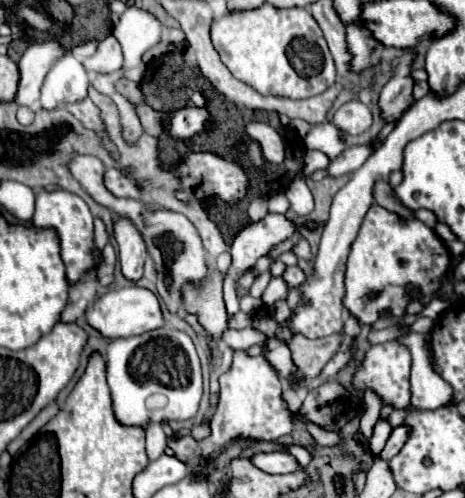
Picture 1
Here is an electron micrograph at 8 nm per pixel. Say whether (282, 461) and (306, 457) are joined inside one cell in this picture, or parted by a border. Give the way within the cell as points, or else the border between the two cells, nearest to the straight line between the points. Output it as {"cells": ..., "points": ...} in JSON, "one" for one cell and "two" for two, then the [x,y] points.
{"cells":"two","points":[[285,451],[289,452],[290,454],[293,454],[296,457],[296,460],[298,460],[298,462],[301,464],[302,468]]}

